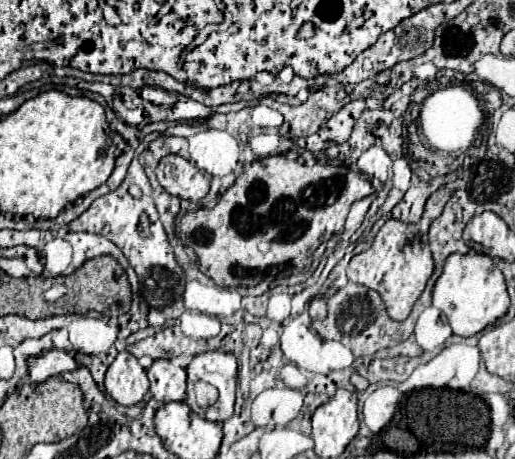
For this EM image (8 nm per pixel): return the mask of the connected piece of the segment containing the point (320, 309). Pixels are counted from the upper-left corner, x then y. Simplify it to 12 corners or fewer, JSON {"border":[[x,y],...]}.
{"border":[[313,298],[309,316],[313,320],[325,320],[327,300]]}

